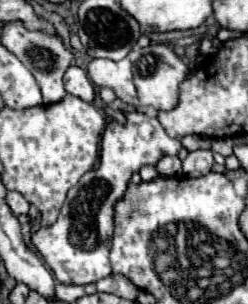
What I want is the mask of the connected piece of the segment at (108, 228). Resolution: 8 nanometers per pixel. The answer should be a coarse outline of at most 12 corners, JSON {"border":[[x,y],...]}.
{"border":[[126,114],[100,164],[68,190],[32,244],[60,284],[112,274],[114,202],[132,172],[182,144],[154,116]]}

